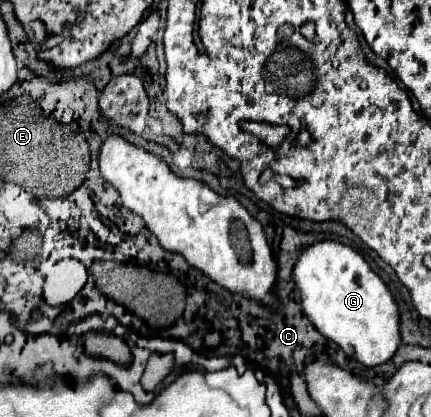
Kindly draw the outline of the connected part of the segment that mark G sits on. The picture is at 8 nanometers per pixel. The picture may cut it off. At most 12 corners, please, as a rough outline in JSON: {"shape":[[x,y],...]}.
{"shape":[[303,246],[303,314],[377,366],[401,344],[397,304],[353,248]]}

